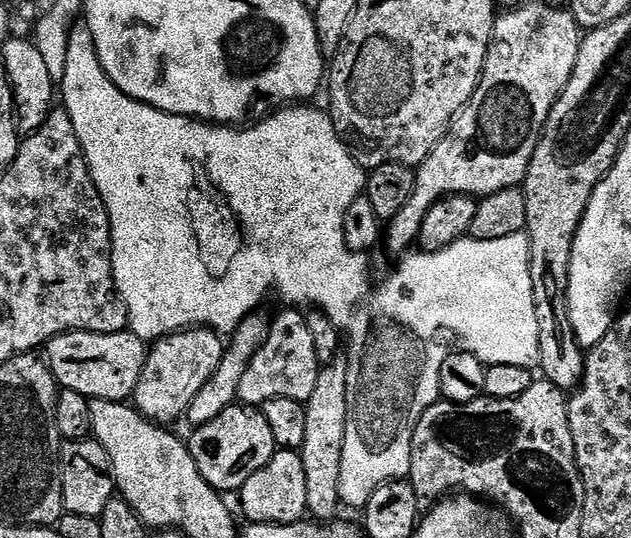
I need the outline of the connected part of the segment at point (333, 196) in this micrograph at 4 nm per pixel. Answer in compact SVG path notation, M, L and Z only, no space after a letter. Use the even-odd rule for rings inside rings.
M75 26L70 31L68 38L68 62L64 65L64 78L60 81L60 104L66 109L68 118L72 118L72 126L76 126L76 138L80 138L80 146L82 153L86 159L86 165L90 171L92 182L96 186L96 190L102 196L104 206L108 210L108 218L110 219L110 233L112 234L112 270L114 271L114 281L116 282L116 290L120 294L120 298L124 302L124 306L128 306L128 318L130 319L128 328L129 331L135 332L140 339L147 342L153 342L160 339L162 336L170 336L173 332L181 332L183 328L213 328L219 334L233 334L240 326L240 322L244 322L244 318L249 316L251 312L257 312L263 306L262 303L266 300L266 295L269 292L279 292L284 299L287 300L287 305L302 306L298 304L310 304L315 309L321 310L328 319L334 323L335 328L344 330L344 359L346 361L346 369L348 370L348 426L346 427L346 437L344 438L344 454L340 462L340 498L343 505L348 509L358 508L357 510L365 509L368 498L372 498L372 494L384 482L395 479L396 474L406 474L410 471L410 463L412 462L412 434L416 434L416 426L420 422L420 418L424 414L424 410L428 410L433 404L437 404L440 399L438 391L438 366L440 363L439 357L434 356L410 356L410 348L406 344L401 344L402 336L398 333L398 328L402 332L410 331L418 340L423 340L426 344L434 344L441 338L442 332L446 332L442 336L442 340L446 344L451 344L451 349L459 352L473 352L476 358L480 358L482 363L489 366L491 364L515 364L516 366L524 366L525 368L533 369L538 364L538 347L540 346L540 338L538 337L538 323L536 322L536 306L532 298L532 274L530 273L530 240L526 237L525 232L520 234L512 234L509 238L492 238L492 242L484 242L483 240L472 240L463 238L449 244L447 248L442 248L438 252L428 252L425 250L414 250L409 254L403 255L402 260L398 264L398 269L383 282L379 288L370 289L370 259L369 255L361 252L353 252L348 250L348 242L344 242L344 214L348 210L348 206L352 206L352 202L356 202L358 196L363 195L366 186L367 173L354 161L350 154L349 148L346 147L344 141L338 137L338 132L334 129L334 124L330 121L329 115L325 111L322 112L318 108L310 108L314 106L283 106L270 113L269 116L251 123L249 126L223 126L221 124L212 124L205 120L193 120L190 116L177 116L176 114L168 114L156 110L152 106L142 104L139 100L134 100L130 96L124 95L116 85L110 81L108 74L100 66L98 56L94 53L94 46L90 38L90 30L85 26Z

